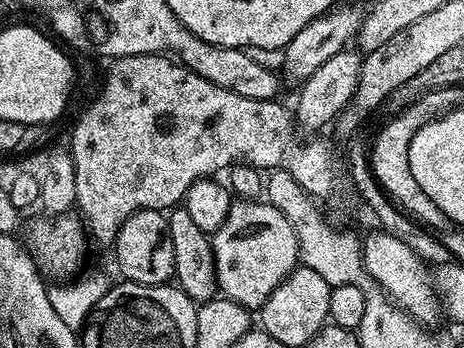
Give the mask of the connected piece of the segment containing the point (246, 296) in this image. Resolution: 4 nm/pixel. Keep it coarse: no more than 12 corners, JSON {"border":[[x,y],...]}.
{"border":[[234,199],[211,239],[220,295],[261,309],[299,264],[268,202]]}

